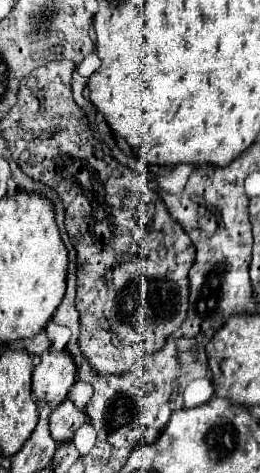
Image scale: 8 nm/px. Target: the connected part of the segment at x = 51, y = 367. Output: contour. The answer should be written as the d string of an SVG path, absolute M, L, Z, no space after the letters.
M49 349L41 355L41 363L33 369L33 393L39 401L57 407L75 383L77 365L67 351Z

